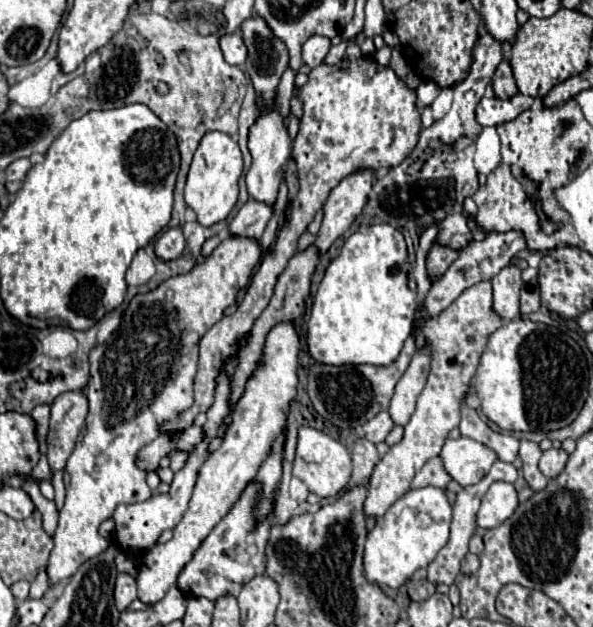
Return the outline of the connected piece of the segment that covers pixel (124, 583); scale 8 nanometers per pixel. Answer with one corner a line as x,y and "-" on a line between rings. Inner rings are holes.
119,573
115,583
115,605
119,611
125,611
131,601
137,599
137,585
135,579
127,573

